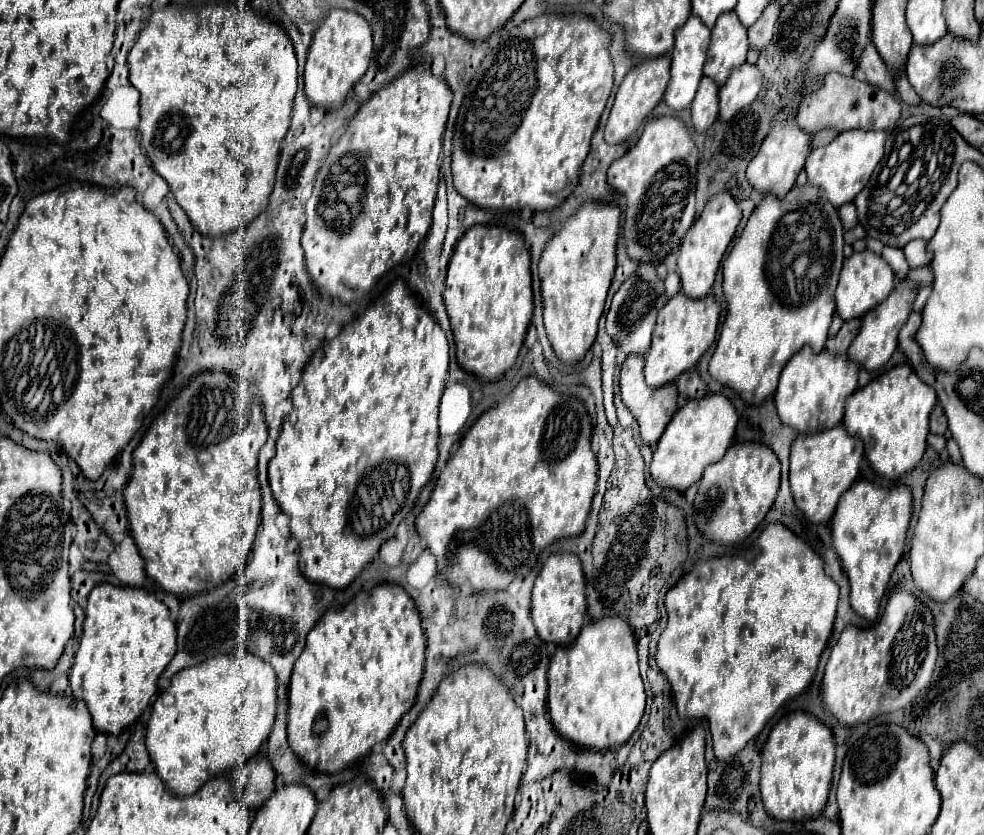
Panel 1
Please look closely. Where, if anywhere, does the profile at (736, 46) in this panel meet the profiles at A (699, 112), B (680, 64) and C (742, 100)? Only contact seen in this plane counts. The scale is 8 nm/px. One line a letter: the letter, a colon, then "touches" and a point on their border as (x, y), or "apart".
A: touches (712, 79)
B: touches (706, 53)
C: touches (730, 73)

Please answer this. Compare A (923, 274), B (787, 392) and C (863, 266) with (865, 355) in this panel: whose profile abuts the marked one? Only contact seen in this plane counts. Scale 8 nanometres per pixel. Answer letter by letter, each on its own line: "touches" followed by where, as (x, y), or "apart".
A: touches (913, 280)
B: touches (853, 360)
C: touches (883, 300)

